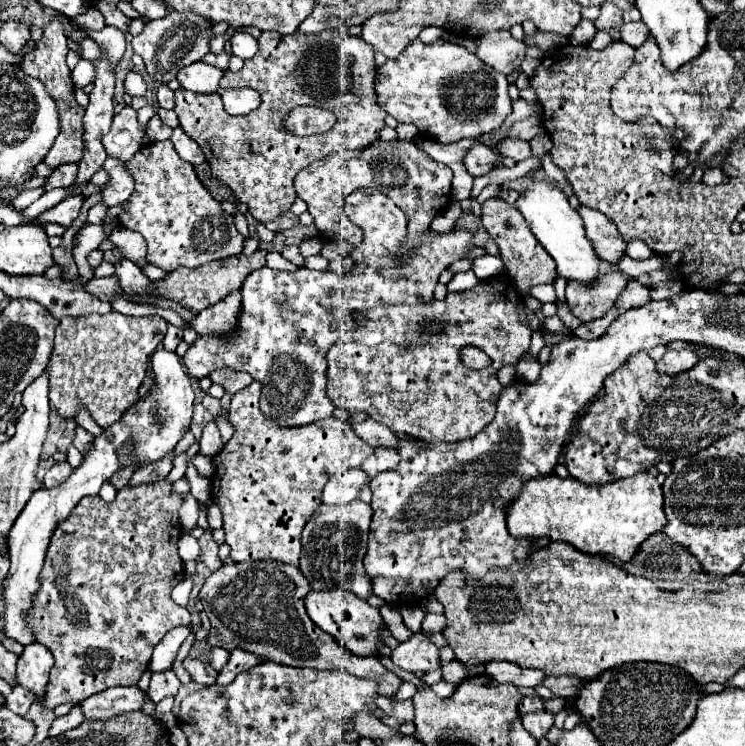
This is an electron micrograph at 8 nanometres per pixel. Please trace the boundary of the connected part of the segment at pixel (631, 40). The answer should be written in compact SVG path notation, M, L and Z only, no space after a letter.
M638 20L638 22L624 24L622 30L620 30L620 34L622 34L622 42L630 44L632 48L638 48L638 46L642 46L644 40L648 38L648 28L646 28L646 24L642 24L642 22Z

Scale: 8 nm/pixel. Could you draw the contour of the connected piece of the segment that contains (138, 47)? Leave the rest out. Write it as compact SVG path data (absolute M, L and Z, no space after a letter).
M170 10L164 18L152 20L144 26L144 30L132 38L132 48L136 54L142 56L146 72L158 80L168 84L176 78L176 74L190 66L192 62L202 60L206 52L210 52L210 38L212 38L212 22L202 18L194 12L176 12Z

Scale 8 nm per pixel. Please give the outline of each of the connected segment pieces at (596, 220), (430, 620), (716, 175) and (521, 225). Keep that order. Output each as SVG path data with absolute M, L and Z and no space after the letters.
M580 206L578 212L582 214L586 236L594 244L598 256L610 264L618 264L620 258L626 254L626 242L618 232L616 224L608 220L604 214L600 214L598 210L586 206Z
M426 616L422 622L422 632L424 634L438 634L446 628L446 618L436 618L436 616Z
M710 168L710 170L704 172L704 184L708 184L708 186L716 186L716 184L722 184L726 180L728 178L720 168Z
M490 198L488 202L482 204L482 226L488 230L488 234L492 236L492 240L500 248L504 268L524 298L530 294L532 286L554 282L554 278L558 276L554 272L554 260L550 260L550 256L542 248L542 244L538 244L534 234L530 234L530 226L526 224L526 220L518 212L518 208L506 204L504 200Z

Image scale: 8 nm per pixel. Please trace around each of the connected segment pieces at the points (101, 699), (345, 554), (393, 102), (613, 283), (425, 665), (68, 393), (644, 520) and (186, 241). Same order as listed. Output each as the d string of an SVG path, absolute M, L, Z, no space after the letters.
M116 686L88 696L86 700L80 702L80 708L82 708L84 720L110 720L124 712L140 710L144 700L146 700L146 694L140 688Z
M354 500L344 506L328 506L320 504L312 518L306 522L302 530L302 556L300 556L300 572L310 582L312 590L336 590L348 588L352 590L352 582L358 576L364 576L362 558L366 554L366 540L370 532L372 508L360 500Z
M414 40L402 56L396 60L388 60L376 72L376 94L380 108L394 116L400 124L414 124L424 138L452 144L468 136L480 136L498 128L506 116L512 112L512 100L508 96L508 80L494 68L486 68L476 54L468 52L460 44L436 40L432 44L424 44L422 40Z
M620 272L606 274L594 284L594 288L582 288L580 284L566 286L566 302L570 312L578 316L582 322L590 322L598 316L604 316L620 292L626 288L628 280Z
M416 632L406 642L400 642L398 648L392 650L390 660L414 674L440 668L440 652L422 632Z
M119 312L62 318L44 370L50 380L50 404L56 414L62 420L76 420L78 410L84 406L100 428L118 422L138 402L138 388L146 378L150 354L162 342L166 328L168 324L160 316L136 318Z
M640 472L630 478L622 478L614 484L606 486L586 486L574 478L562 480L554 476L542 476L538 480L526 480L522 488L522 496L514 500L508 508L508 532L514 538L550 538L560 540L584 554L598 554L598 556L614 556L622 562L632 562L638 554L642 542L656 532L662 532L666 526L666 516L662 510L662 488L656 476L648 472Z
M170 140L142 146L134 154L134 158L130 162L126 162L126 170L134 178L134 192L132 192L130 200L124 204L122 212L118 214L118 222L124 228L136 230L144 236L144 240L148 242L148 256L146 258L150 264L154 264L166 272L174 272L178 266L198 268L198 266L204 266L208 262L222 260L222 258L228 258L228 256L242 252L244 236L236 230L234 218L228 212L224 212L220 202L216 202L212 198L212 194L200 184L200 180L196 178L194 166L190 162L184 162L176 154L174 144Z

